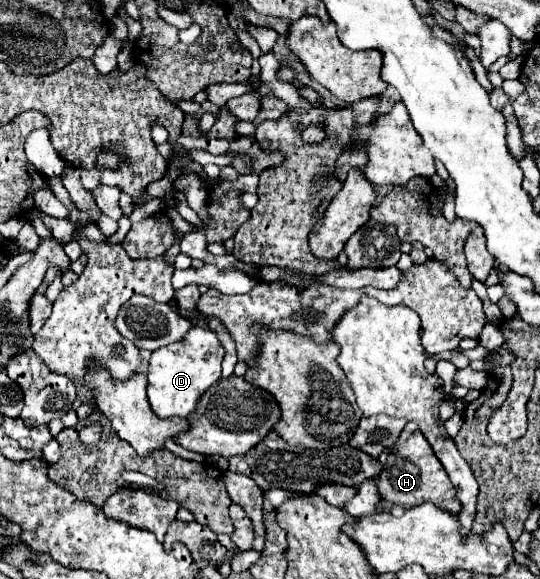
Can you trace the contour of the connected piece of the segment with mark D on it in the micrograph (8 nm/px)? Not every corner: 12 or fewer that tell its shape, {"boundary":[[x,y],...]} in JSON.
{"boundary":[[194,326],[150,356],[158,418],[188,418],[220,380],[224,348]]}

